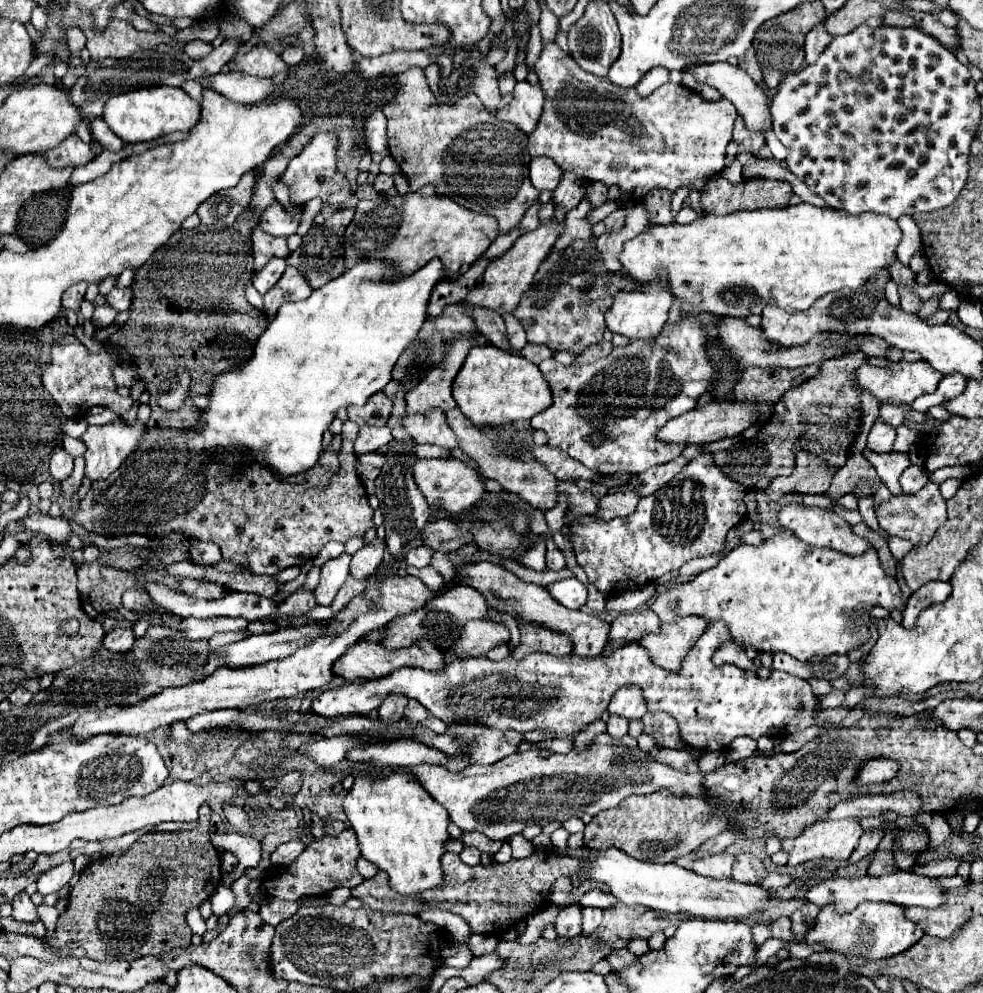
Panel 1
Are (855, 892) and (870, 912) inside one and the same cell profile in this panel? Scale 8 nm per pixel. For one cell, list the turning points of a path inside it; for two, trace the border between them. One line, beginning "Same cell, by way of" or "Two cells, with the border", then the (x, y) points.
Two cells, with the border (821, 908), (832, 906), (840, 915), (843, 915), (844, 913), (852, 912), (863, 902), (891, 903), (904, 907)

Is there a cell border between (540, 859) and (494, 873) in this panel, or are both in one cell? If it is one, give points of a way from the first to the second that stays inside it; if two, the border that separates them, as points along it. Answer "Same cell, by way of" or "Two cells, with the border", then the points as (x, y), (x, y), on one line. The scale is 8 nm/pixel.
Same cell, by way of (517, 865)

